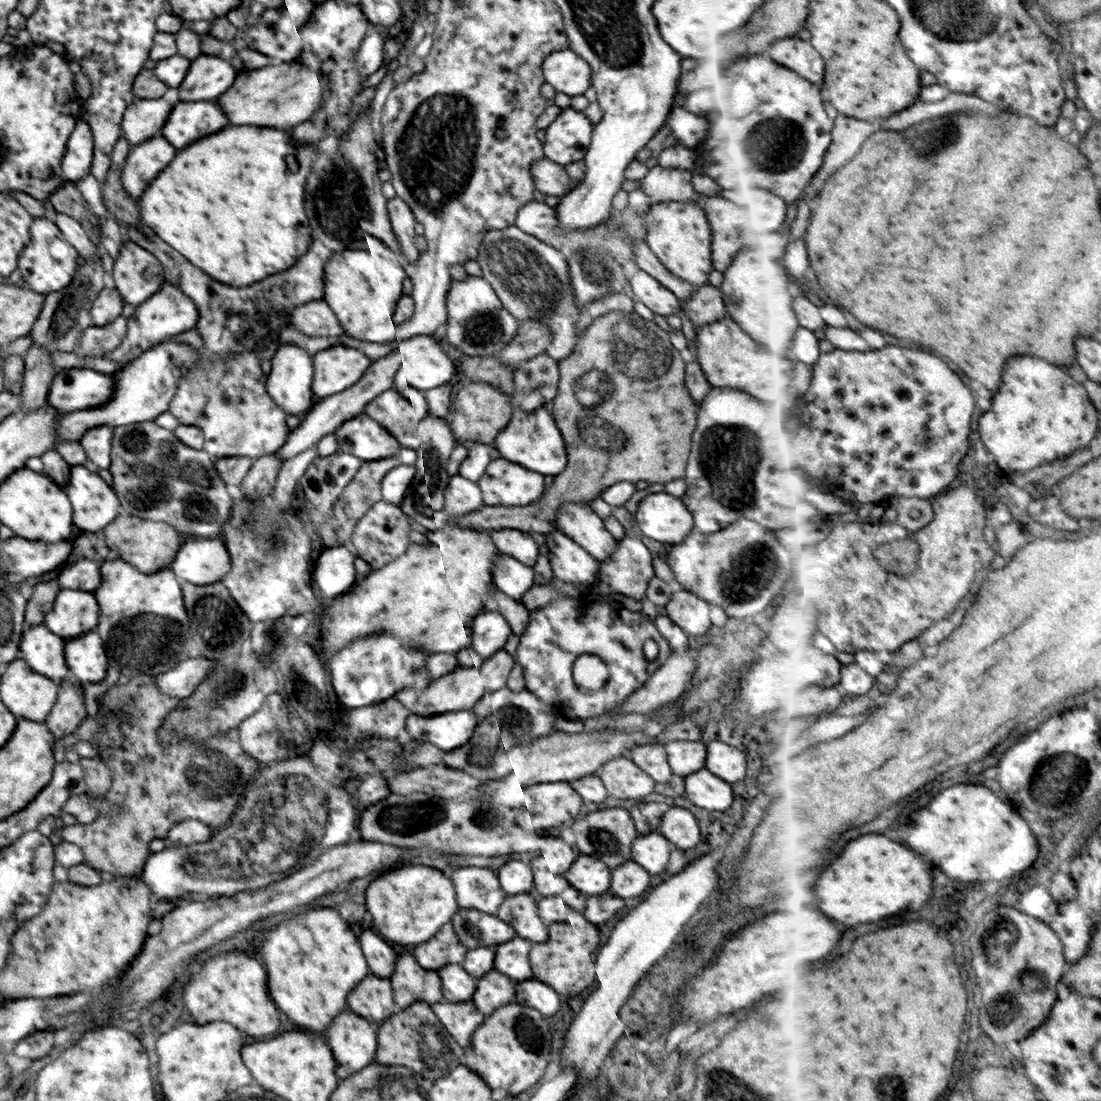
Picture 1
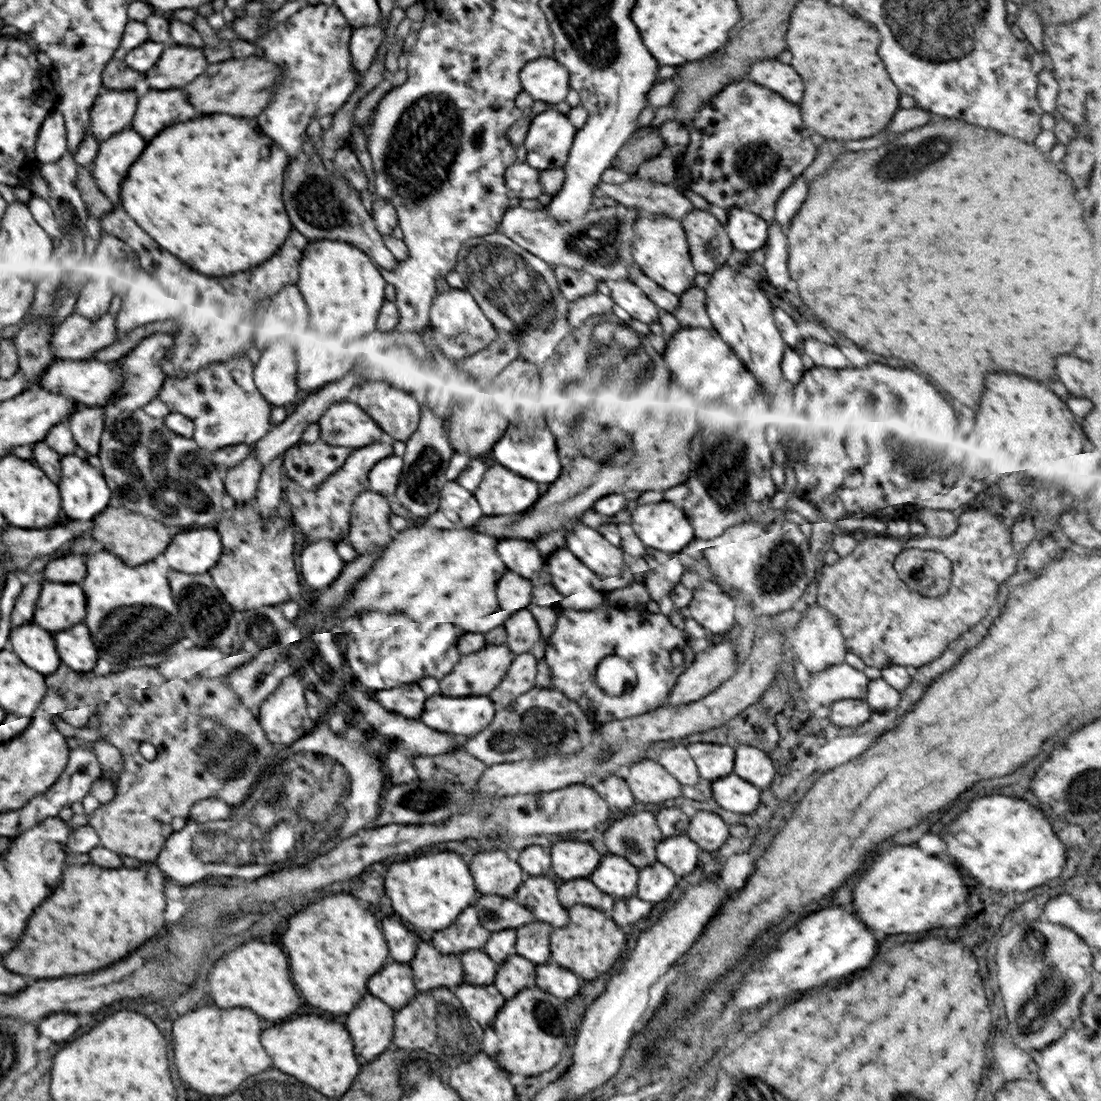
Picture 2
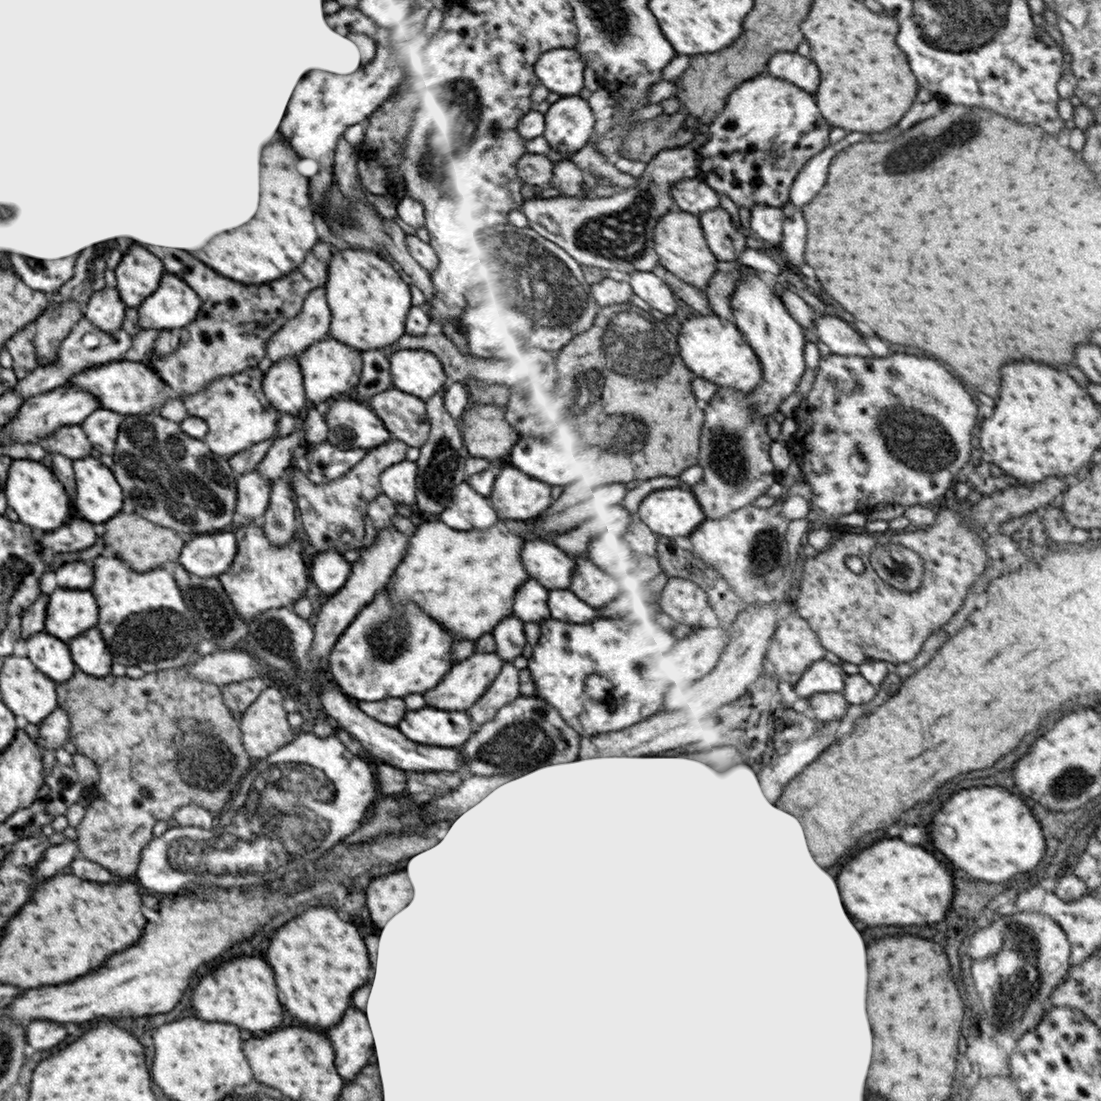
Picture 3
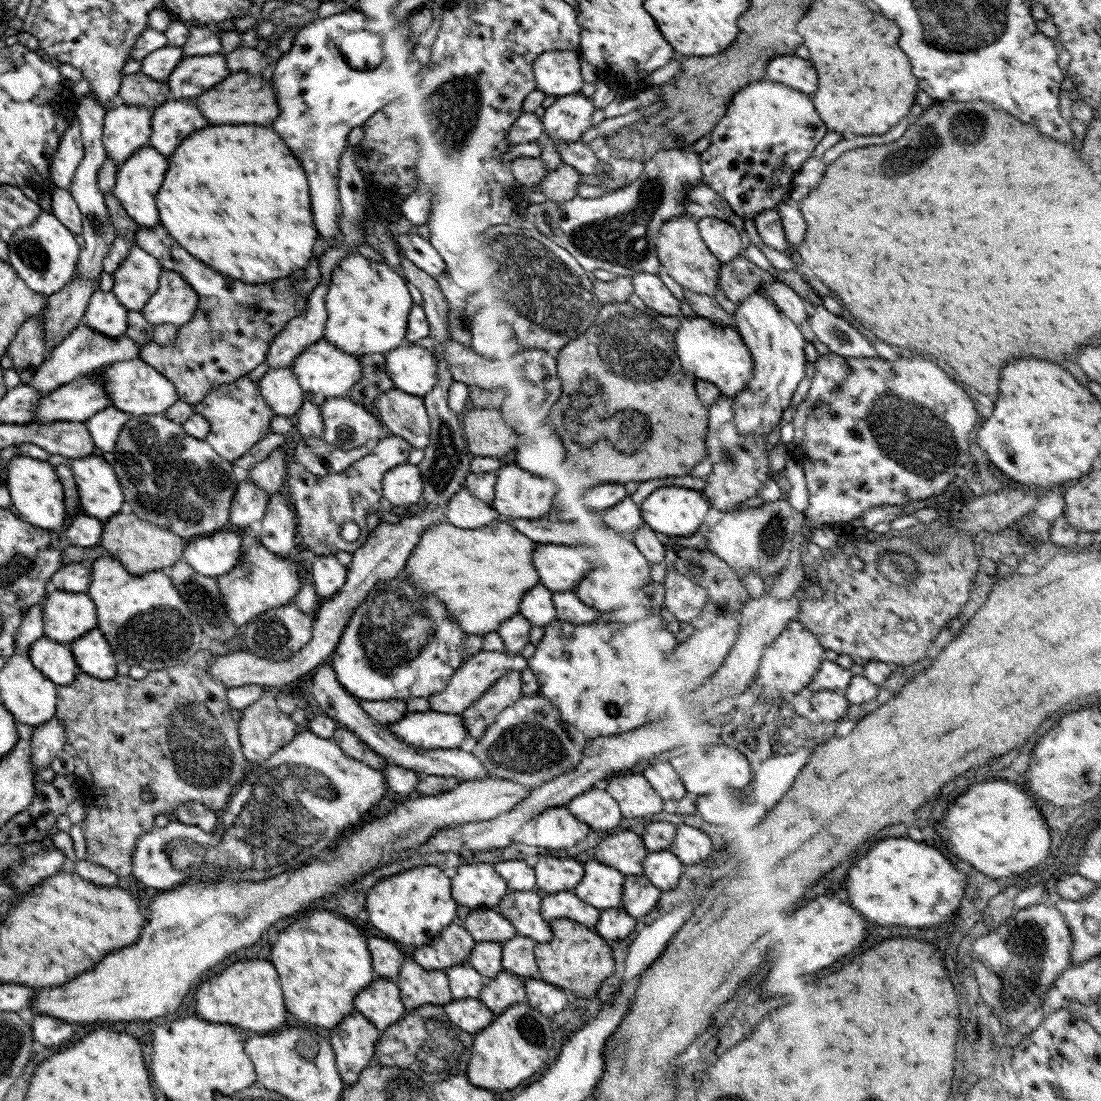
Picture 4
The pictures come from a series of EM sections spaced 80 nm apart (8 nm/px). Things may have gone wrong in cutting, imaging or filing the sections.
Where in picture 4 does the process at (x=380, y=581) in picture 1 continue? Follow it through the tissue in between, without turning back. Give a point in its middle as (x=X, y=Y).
(x=482, y=574)

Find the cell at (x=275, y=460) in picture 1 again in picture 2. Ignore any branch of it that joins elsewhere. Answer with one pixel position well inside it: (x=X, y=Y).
(x=241, y=482)

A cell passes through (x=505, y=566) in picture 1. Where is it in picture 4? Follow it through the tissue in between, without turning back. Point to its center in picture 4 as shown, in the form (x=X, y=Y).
(x=539, y=609)

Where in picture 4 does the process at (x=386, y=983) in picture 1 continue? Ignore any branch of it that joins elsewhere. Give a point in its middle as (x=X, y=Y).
(x=381, y=1001)

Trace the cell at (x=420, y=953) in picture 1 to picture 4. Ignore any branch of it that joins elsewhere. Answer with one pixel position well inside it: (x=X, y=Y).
(x=454, y=945)

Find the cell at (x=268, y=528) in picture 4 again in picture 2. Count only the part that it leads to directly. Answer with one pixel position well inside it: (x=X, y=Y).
(x=269, y=499)

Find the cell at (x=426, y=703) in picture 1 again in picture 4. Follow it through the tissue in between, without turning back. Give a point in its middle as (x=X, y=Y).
(x=481, y=671)

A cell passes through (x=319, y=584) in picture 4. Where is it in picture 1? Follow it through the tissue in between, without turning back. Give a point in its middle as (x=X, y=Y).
(x=334, y=571)

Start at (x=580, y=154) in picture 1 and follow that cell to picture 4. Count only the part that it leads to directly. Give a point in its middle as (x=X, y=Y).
(x=569, y=117)

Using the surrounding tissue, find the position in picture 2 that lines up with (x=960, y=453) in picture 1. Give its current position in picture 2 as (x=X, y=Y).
(x=956, y=471)

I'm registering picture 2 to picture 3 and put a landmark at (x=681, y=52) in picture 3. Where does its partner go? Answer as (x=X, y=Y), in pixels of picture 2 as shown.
(x=662, y=62)

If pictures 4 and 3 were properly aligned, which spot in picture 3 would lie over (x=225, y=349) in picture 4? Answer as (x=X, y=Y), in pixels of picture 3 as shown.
(x=224, y=349)

